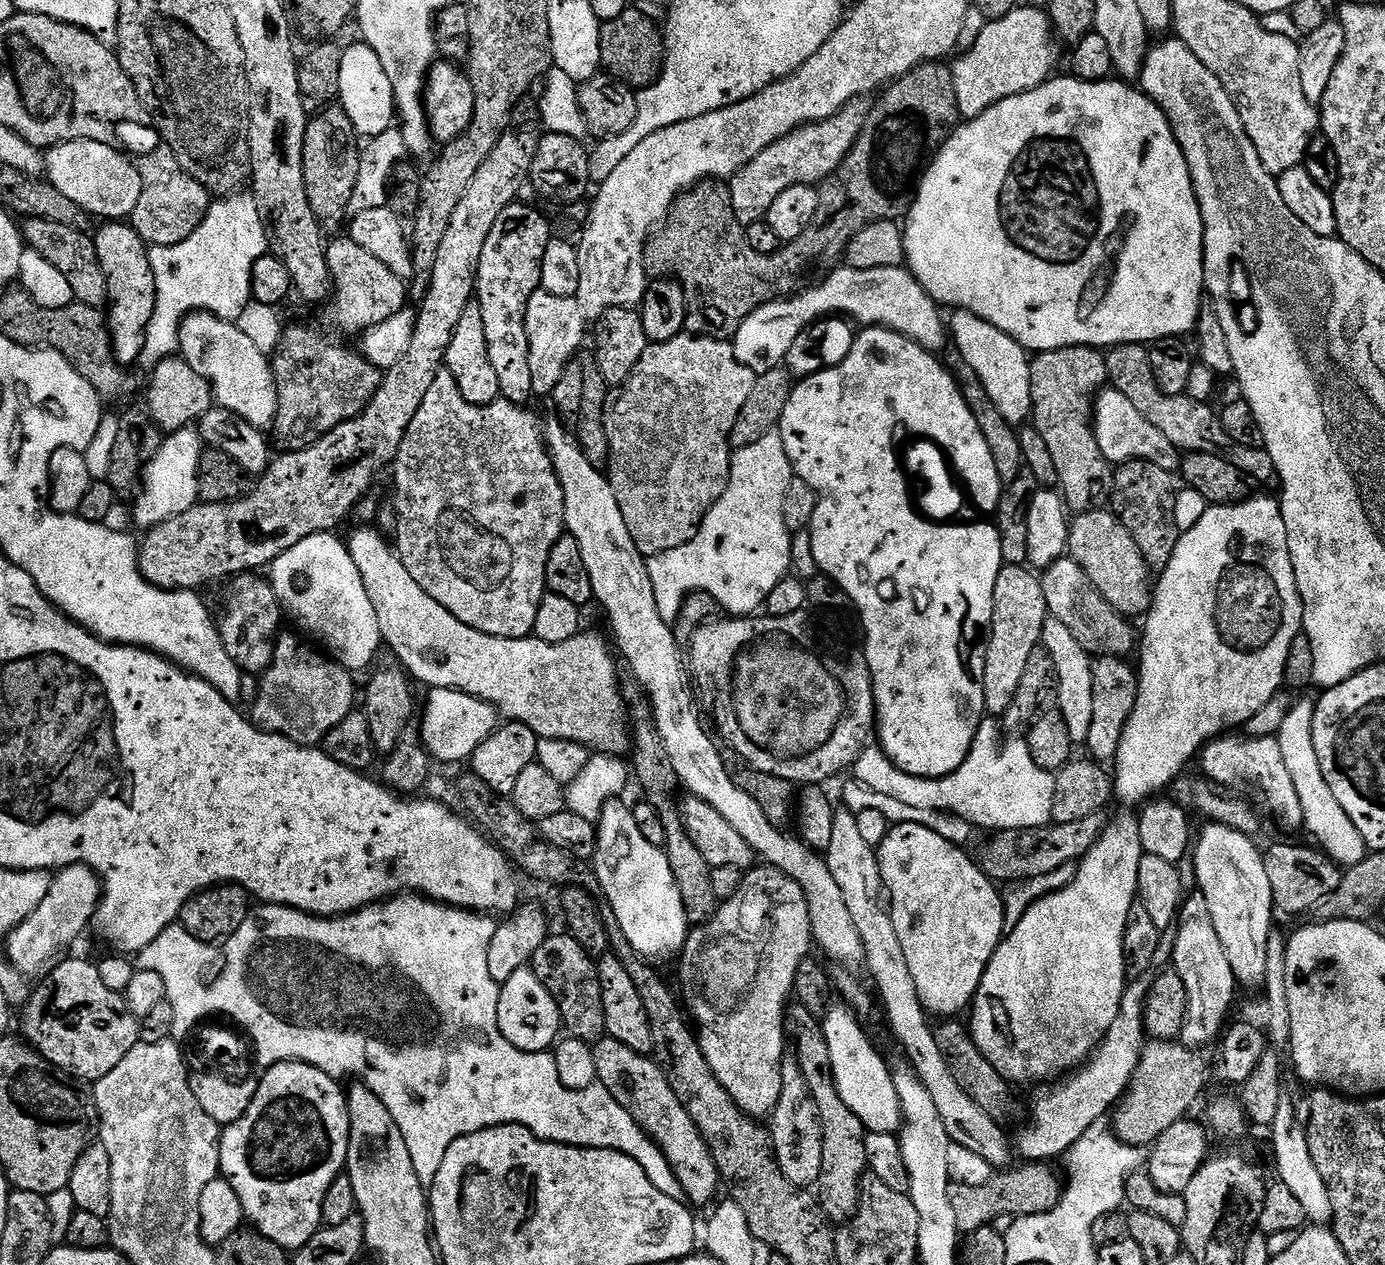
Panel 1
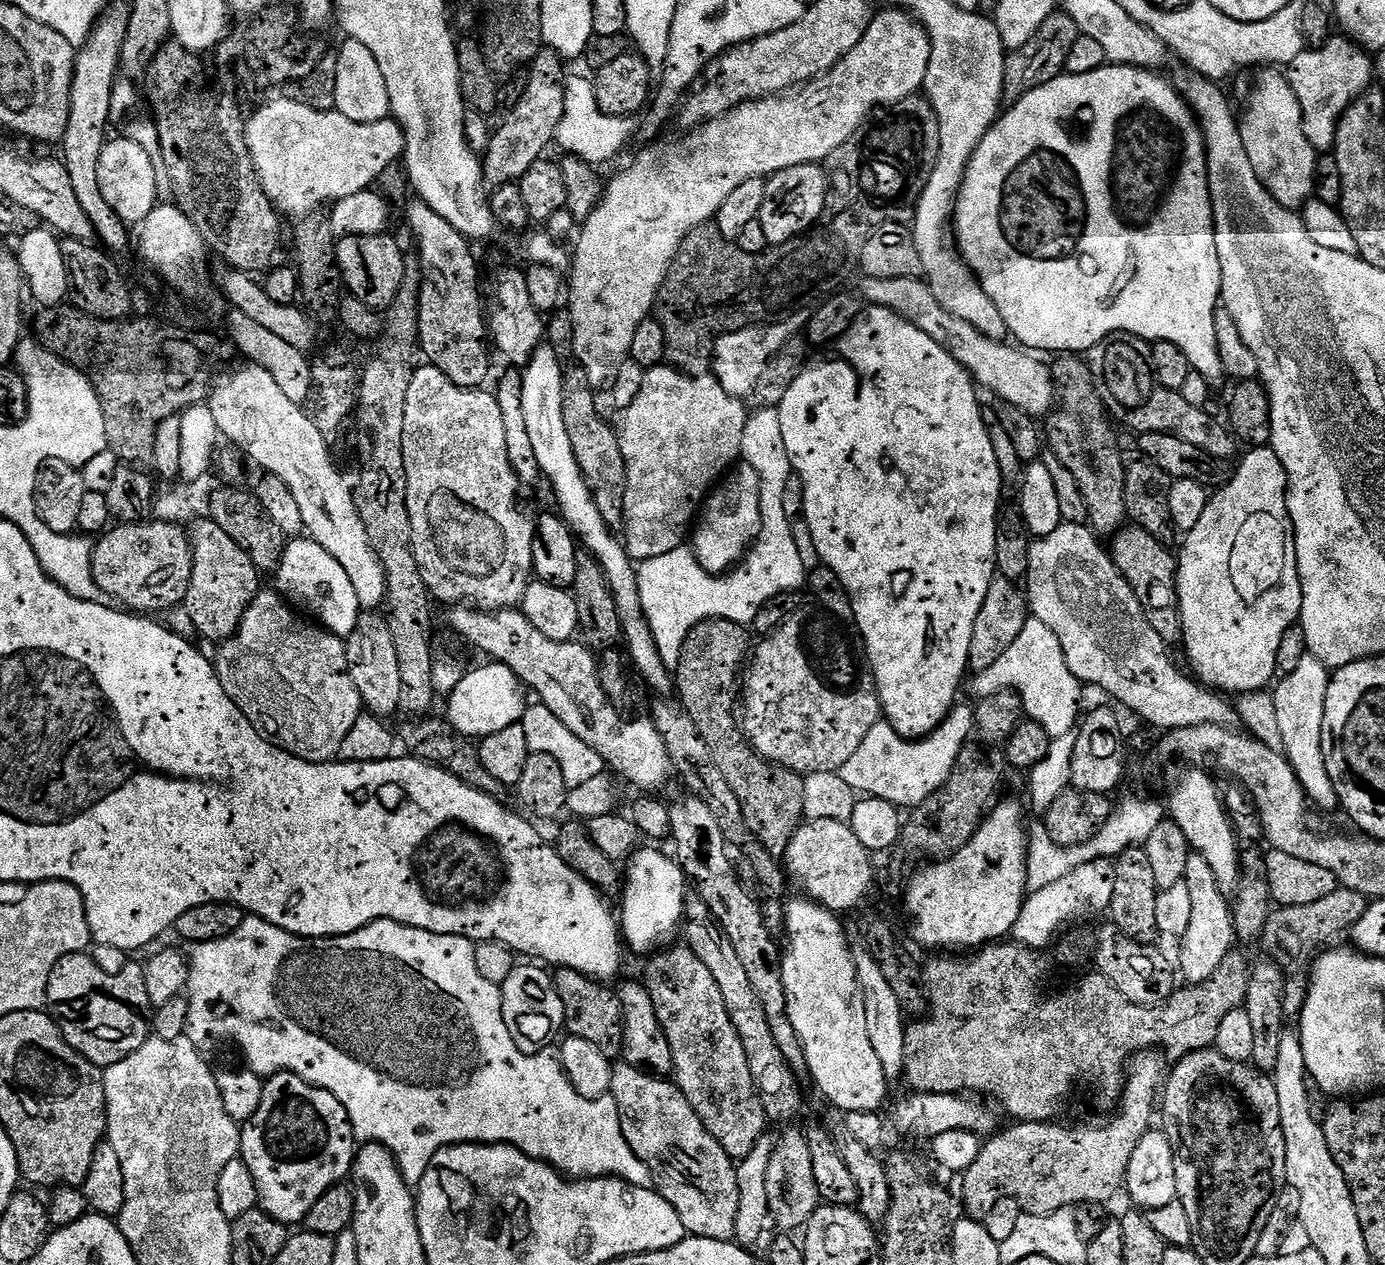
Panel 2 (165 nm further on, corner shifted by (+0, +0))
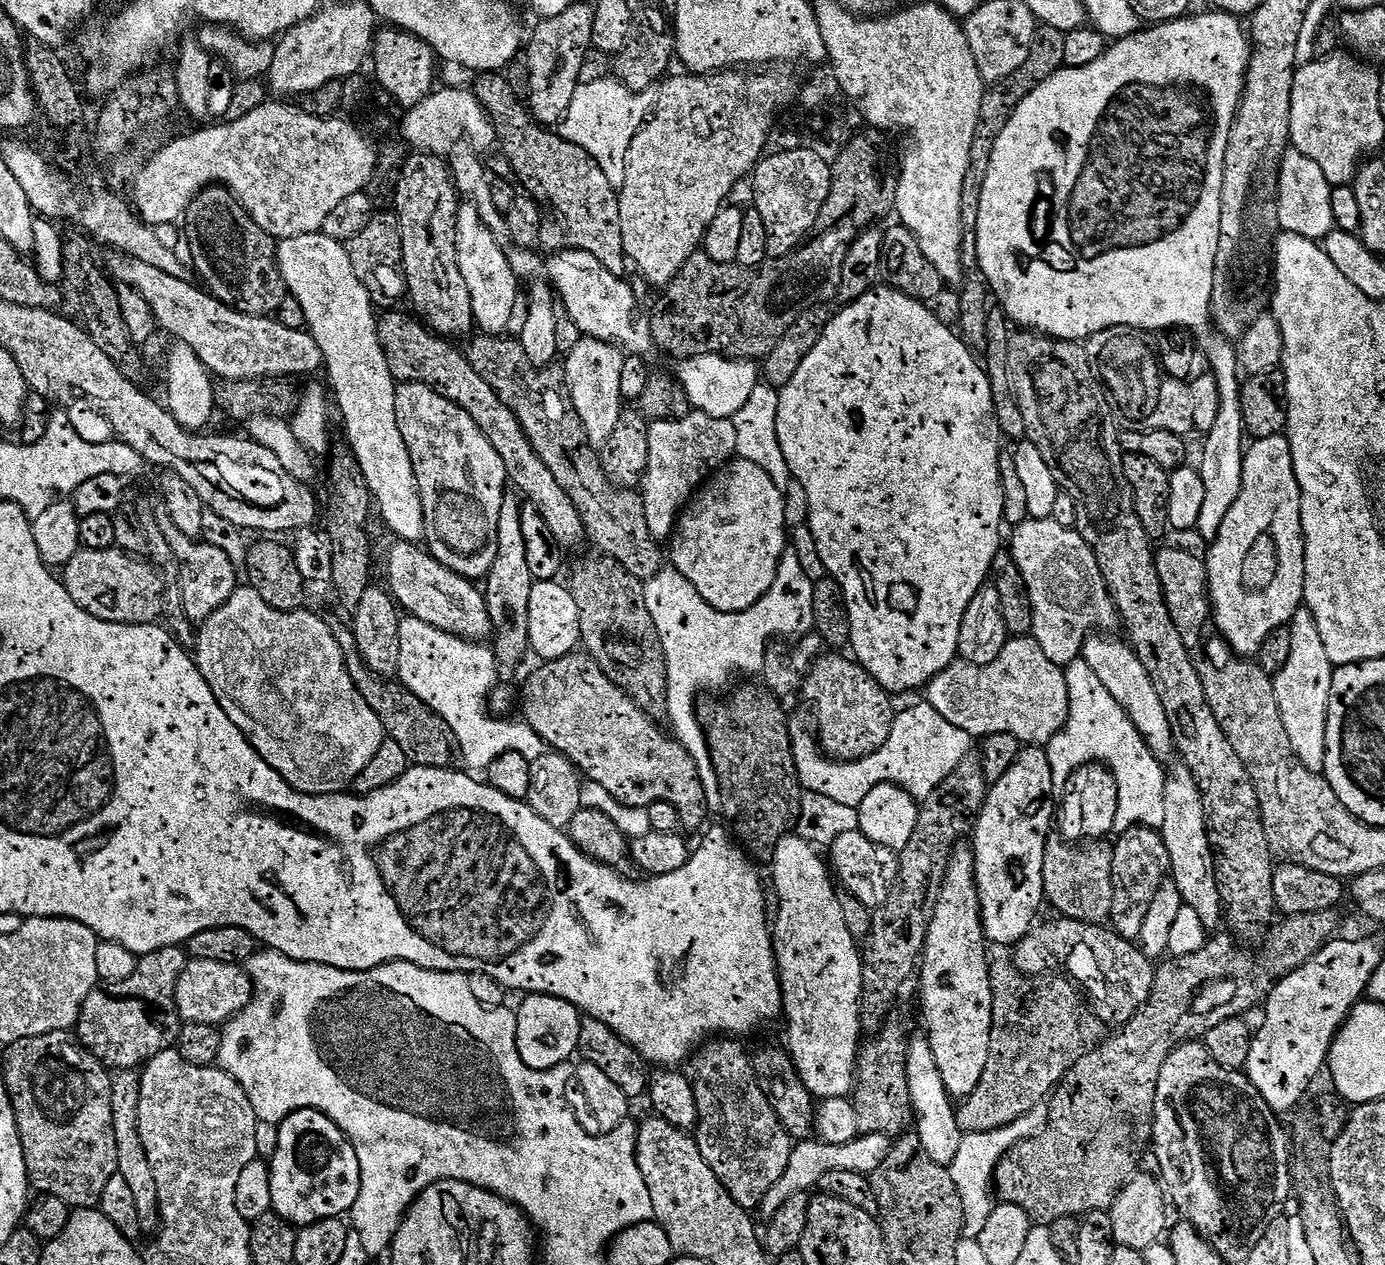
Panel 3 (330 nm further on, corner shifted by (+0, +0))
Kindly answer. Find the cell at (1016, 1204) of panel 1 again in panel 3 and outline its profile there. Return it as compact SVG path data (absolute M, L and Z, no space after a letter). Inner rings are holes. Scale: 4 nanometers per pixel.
M1333 910L1284 916L1281 924L1277 923L1267 933L1266 939L1259 945L1260 952L1247 952L1239 948L1244 946L1231 935L1223 934L1209 938L1198 954L1165 959L1165 964L1155 969L1152 993L1143 1006L1119 1025L1113 1036L1111 1033L1097 1048L1078 1058L1078 1062L1070 1066L1068 1073L1056 1085L1047 1101L1048 1121L1044 1129L1029 1140L1017 1139L1001 1157L994 1175L995 1195L1005 1204L1022 1206L1022 1210L1026 1210L1026 1214L1036 1222L1080 1218L1089 1212L1111 1209L1116 1195L1137 1171L1132 1139L1136 1136L1136 1128L1144 1123L1145 1127L1152 1119L1152 1103L1156 1097L1162 1062L1180 1044L1199 1041L1214 1026L1218 1026L1218 1022L1244 1018L1251 1008L1259 1009L1279 980L1298 970L1298 966L1310 962L1310 958L1314 958L1314 954L1318 954L1318 950L1322 950L1337 935L1340 914Z

